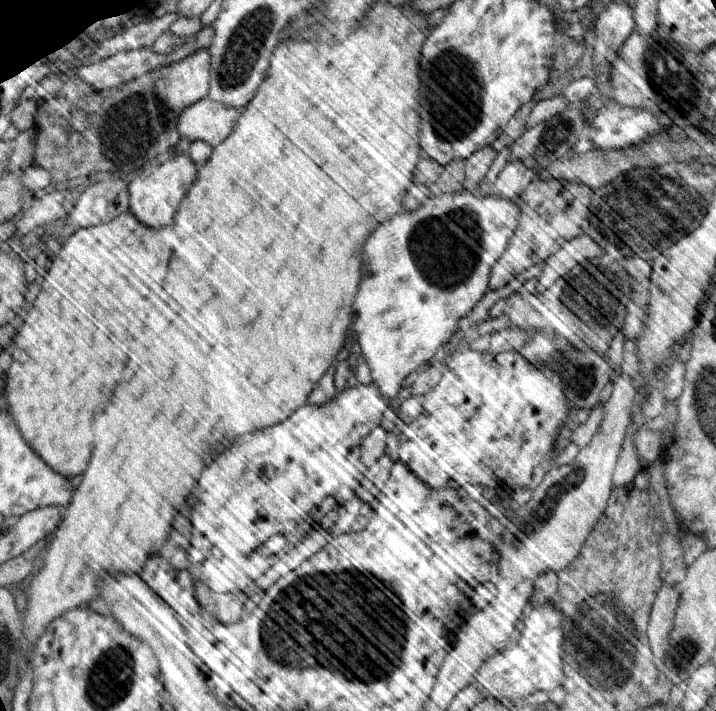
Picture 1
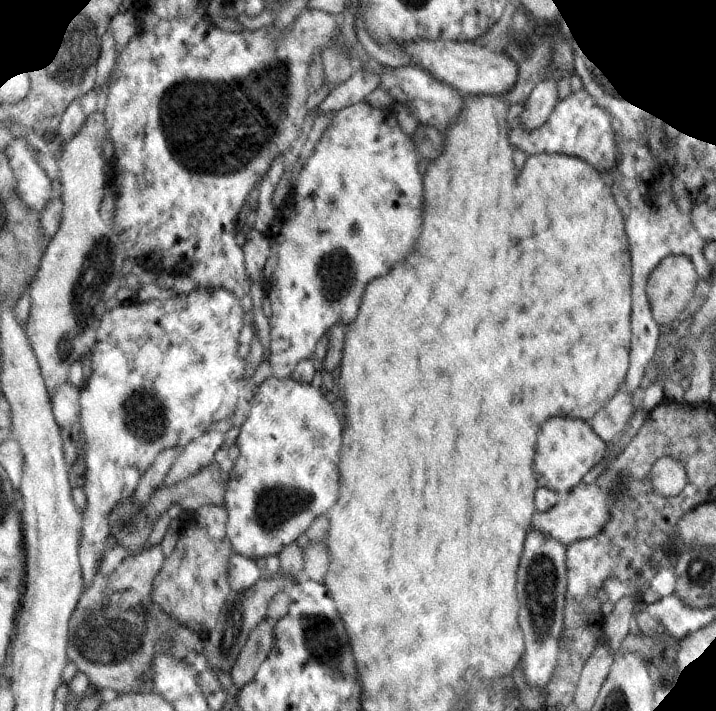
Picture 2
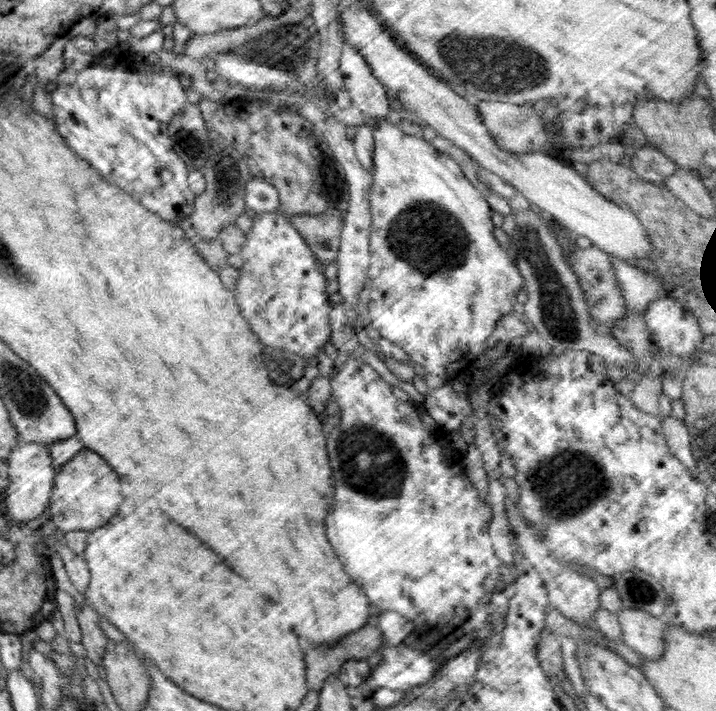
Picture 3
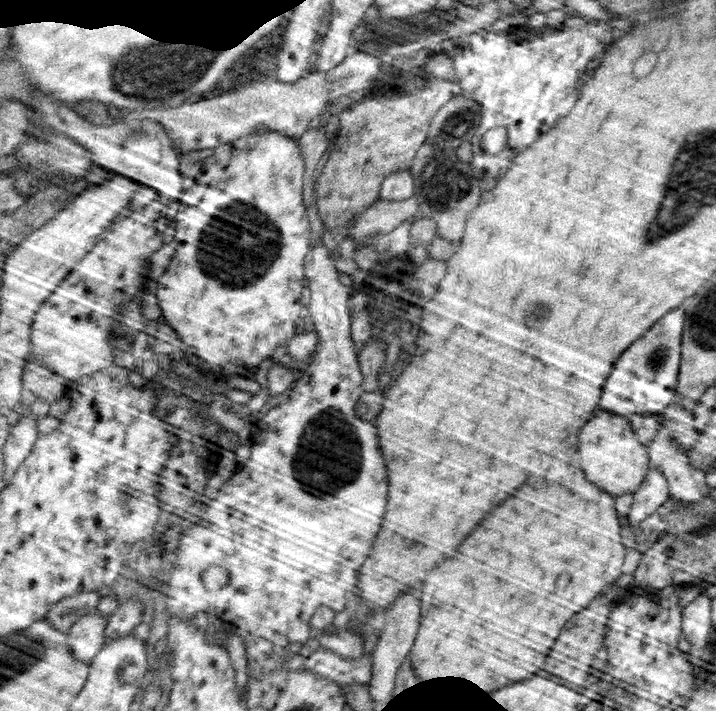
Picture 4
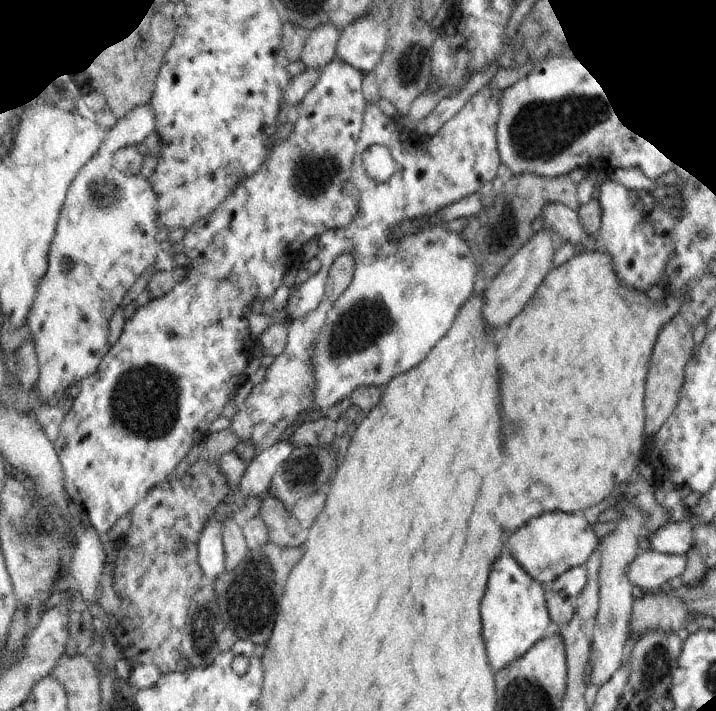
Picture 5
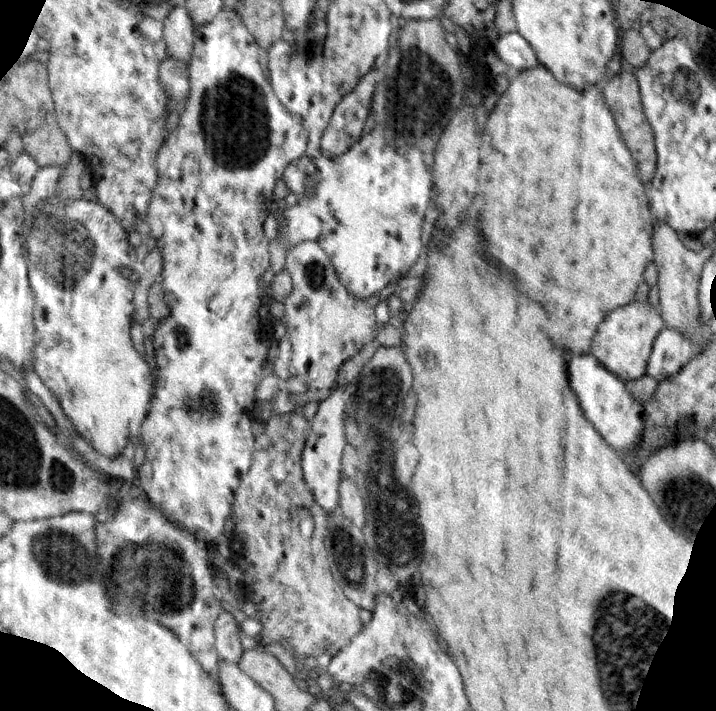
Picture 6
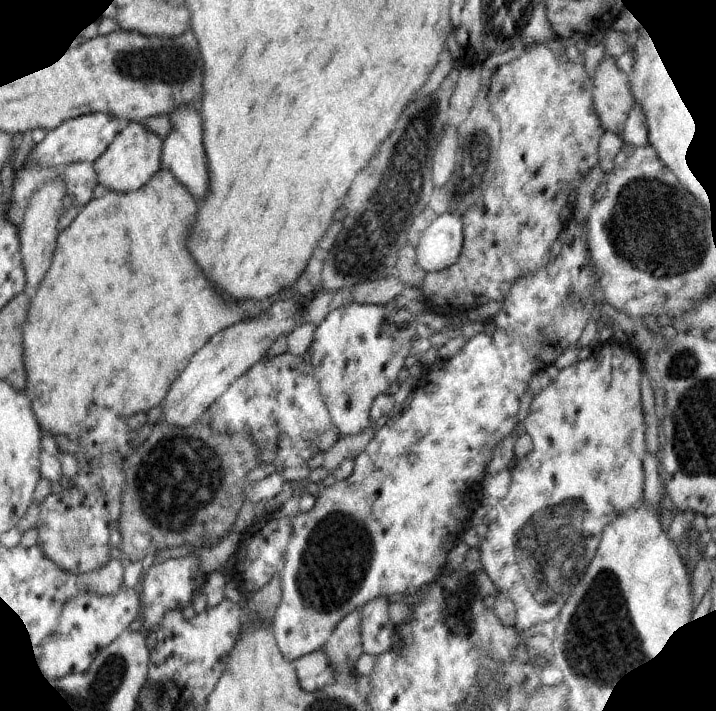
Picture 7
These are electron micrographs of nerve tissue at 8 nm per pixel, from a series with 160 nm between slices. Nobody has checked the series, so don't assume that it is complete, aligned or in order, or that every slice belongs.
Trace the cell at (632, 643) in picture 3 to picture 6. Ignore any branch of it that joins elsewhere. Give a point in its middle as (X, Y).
(177, 29)

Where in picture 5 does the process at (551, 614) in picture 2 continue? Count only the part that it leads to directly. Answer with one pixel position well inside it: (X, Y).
(514, 618)

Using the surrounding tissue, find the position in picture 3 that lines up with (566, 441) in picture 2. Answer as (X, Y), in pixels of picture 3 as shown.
(97, 502)

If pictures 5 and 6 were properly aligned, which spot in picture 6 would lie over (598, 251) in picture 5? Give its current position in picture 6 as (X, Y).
(523, 54)

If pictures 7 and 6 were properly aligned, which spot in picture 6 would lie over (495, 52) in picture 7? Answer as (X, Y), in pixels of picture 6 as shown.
(381, 640)

